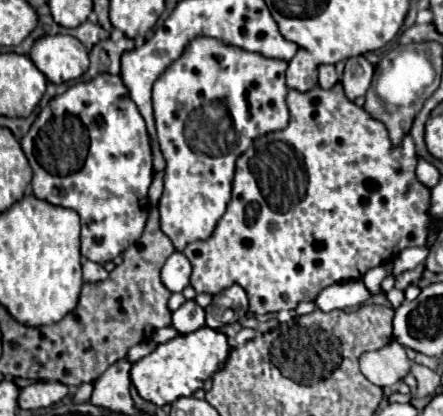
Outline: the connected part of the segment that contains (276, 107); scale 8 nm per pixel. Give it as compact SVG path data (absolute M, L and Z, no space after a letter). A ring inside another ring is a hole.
M194 37L184 53L154 83L154 117L160 149L166 159L164 193L158 203L160 225L176 251L182 251L190 241L210 237L214 231L230 201L238 155L242 155L256 137L288 125L286 67L288 63L282 59L270 59L260 53L226 45L214 37ZM216 97L228 101L228 113L232 113L232 125L236 125L236 133L240 133L240 145L236 145L228 157L200 157L200 153L192 153L192 149L184 145L184 117L188 117L196 105L216 101Z

